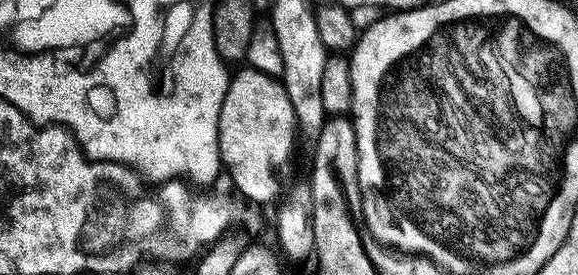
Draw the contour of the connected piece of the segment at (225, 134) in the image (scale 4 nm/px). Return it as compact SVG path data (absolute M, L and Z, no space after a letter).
M247 66L241 68L241 72L231 73L226 98L222 98L222 114L218 118L220 162L233 186L246 199L268 204L281 195L280 168L291 162L292 147L298 137L296 115L277 77Z

